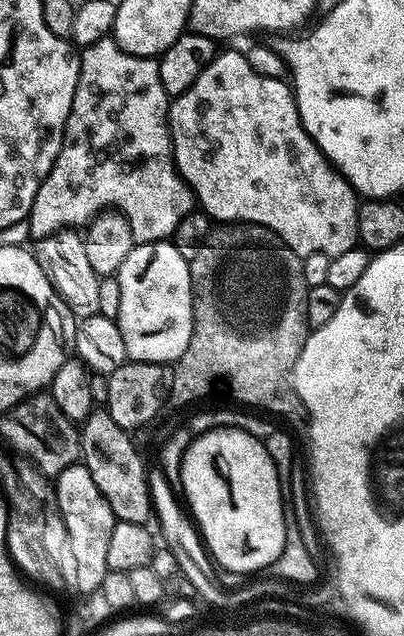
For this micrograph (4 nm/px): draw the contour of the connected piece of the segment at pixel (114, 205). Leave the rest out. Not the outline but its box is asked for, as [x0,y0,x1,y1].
[30,37,196,243]

